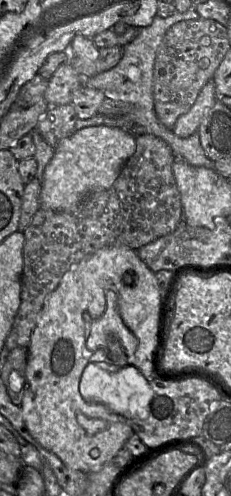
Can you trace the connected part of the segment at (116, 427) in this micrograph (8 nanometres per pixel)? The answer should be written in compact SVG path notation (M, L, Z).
M111 246L102 248L73 265L63 275L56 289L45 300L28 347L26 385L20 408L24 423L30 435L40 444L41 447L55 454L67 468L81 471L85 474L101 470L105 465L111 462L111 460L124 447L129 437L134 433L132 427L126 423L126 418L121 415L115 415L108 409L108 407L97 405L86 400L79 391L80 379L89 362L111 361L119 367L127 365L136 367L148 381L160 379L157 374L155 360L160 345L167 288L168 283L159 284L155 273L151 271L139 258L136 250L126 246Z

